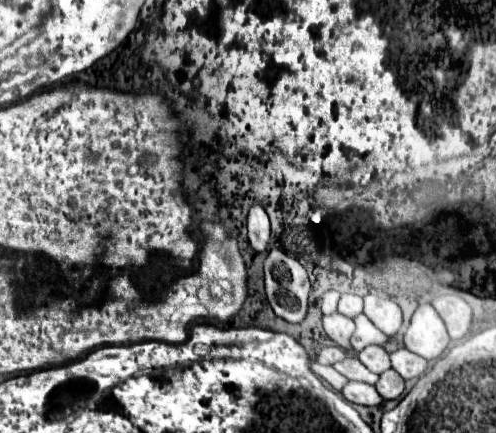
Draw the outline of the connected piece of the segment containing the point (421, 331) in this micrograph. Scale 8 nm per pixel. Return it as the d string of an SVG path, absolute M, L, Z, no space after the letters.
M429 303L419 305L413 313L403 335L403 345L425 359L437 359L447 349L449 335L445 323Z

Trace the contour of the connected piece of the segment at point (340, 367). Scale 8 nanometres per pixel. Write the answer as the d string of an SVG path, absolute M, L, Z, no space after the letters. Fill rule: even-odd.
M349 353L345 355L345 359L333 363L333 367L335 367L341 375L345 375L347 379L365 381L365 383L369 383L369 385L375 385L375 381L379 379L379 375L375 375L373 371L369 371L357 357L353 357L353 355L349 355Z

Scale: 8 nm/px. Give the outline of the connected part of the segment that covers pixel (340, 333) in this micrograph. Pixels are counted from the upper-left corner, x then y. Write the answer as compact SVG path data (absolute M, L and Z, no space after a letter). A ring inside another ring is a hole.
M335 311L335 313L329 313L329 315L323 315L323 327L325 327L325 333L343 349L355 353L351 349L351 343L349 343L349 337L355 329L353 321L349 317L345 317L343 313Z

